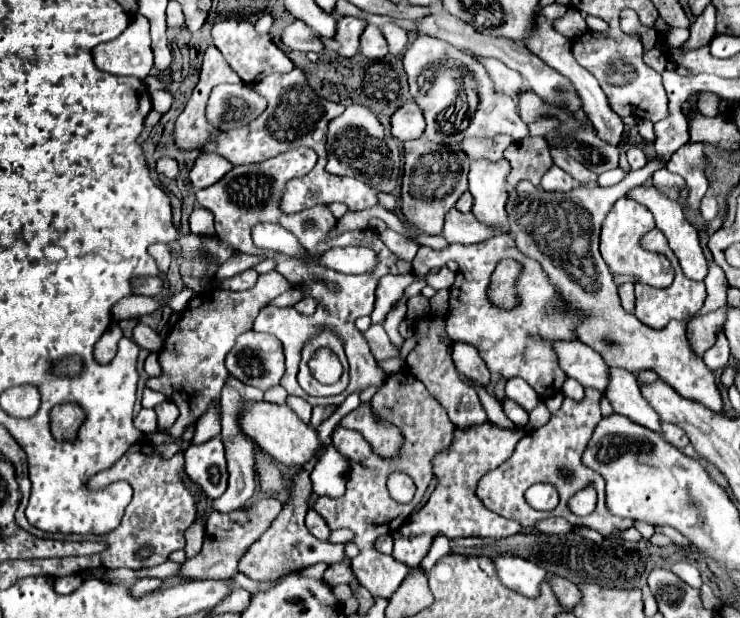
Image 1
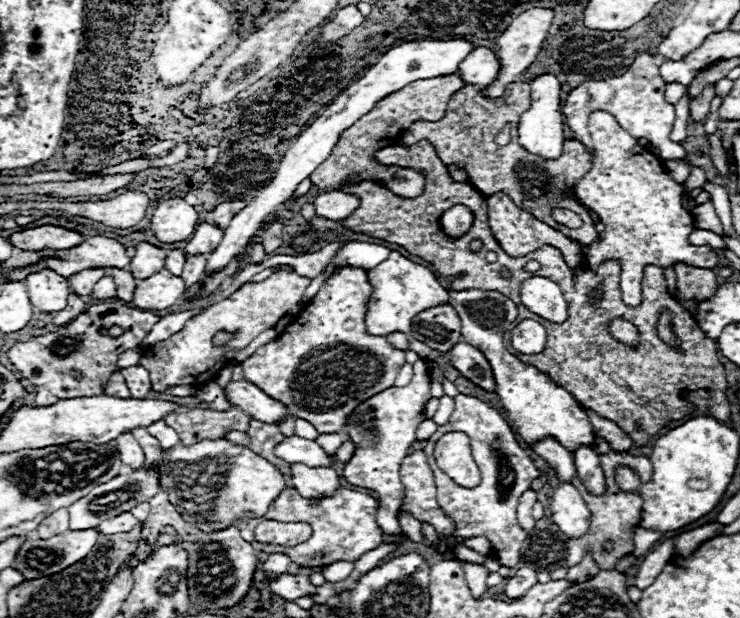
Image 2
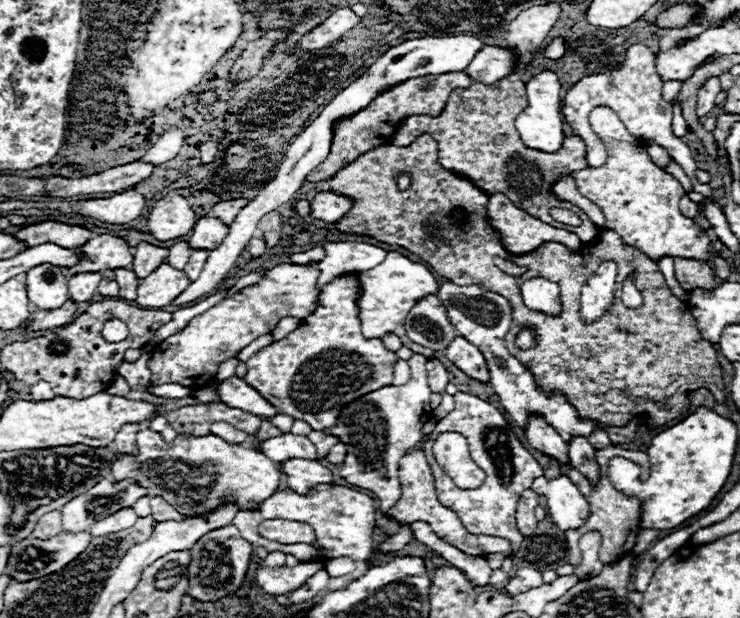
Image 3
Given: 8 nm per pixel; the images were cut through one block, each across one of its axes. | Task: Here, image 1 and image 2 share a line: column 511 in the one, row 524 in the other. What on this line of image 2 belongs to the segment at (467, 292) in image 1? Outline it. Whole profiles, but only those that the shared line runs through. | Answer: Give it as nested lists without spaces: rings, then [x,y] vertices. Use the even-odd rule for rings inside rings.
[[[284,488],[282,494],[270,504],[266,516],[262,518],[250,518],[250,520],[240,520],[236,526],[242,532],[242,538],[250,542],[256,550],[274,554],[286,554],[292,562],[300,566],[326,566],[336,560],[358,560],[366,552],[374,550],[376,546],[382,544],[382,530],[376,522],[376,512],[378,512],[378,502],[376,498],[348,490],[348,488],[338,488],[332,496],[322,496],[322,498],[302,498],[294,488]],[[262,520],[278,520],[278,522],[308,522],[312,526],[312,536],[304,544],[298,544],[294,548],[282,548],[276,544],[262,544],[254,540],[254,528]]]

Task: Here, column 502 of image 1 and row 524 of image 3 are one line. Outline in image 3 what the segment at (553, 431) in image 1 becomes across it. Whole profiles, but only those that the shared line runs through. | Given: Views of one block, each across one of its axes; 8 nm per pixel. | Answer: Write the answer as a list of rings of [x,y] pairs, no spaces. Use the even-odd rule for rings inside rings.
[[[464,392],[454,394],[454,400],[456,400],[456,408],[444,420],[436,424],[434,432],[428,434],[428,440],[424,444],[424,454],[436,478],[436,496],[442,506],[458,514],[458,518],[464,522],[464,528],[468,532],[506,538],[512,544],[510,558],[514,558],[524,540],[524,536],[518,532],[518,526],[516,526],[516,504],[518,504],[520,494],[530,488],[532,480],[542,476],[542,468],[536,462],[536,458],[520,444],[520,440],[512,432],[512,426],[506,422],[506,418],[502,418],[502,414],[494,406],[490,406],[486,400],[478,396],[464,394]],[[444,432],[460,432],[466,436],[472,460],[486,474],[486,480],[478,488],[474,490],[458,488],[452,482],[452,478],[436,464],[432,456],[432,444]]]

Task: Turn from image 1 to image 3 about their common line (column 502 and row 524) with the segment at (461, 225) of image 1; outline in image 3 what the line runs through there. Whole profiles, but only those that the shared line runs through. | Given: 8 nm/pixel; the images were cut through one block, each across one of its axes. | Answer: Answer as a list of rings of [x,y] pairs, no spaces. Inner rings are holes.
[[[228,524],[224,528],[212,530],[202,540],[198,540],[192,548],[192,560],[188,564],[188,580],[190,588],[188,594],[194,600],[206,600],[206,602],[218,602],[224,596],[232,596],[244,582],[248,568],[250,568],[250,558],[252,558],[252,544],[248,544],[238,528],[234,524]]]

